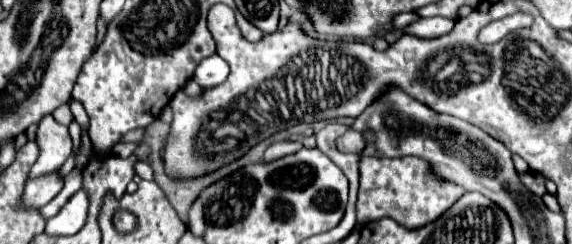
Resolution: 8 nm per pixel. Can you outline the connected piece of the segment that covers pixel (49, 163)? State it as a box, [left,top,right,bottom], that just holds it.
[30,115,72,177]

